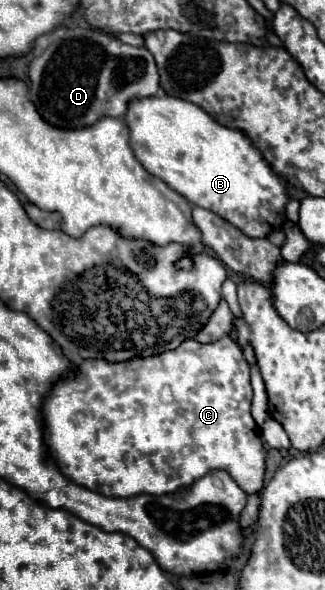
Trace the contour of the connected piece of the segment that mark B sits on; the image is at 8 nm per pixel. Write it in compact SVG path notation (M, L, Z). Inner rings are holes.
M167 94L131 100L125 122L131 132L129 146L143 168L191 204L219 214L249 238L265 238L281 226L285 182L273 174L261 152L239 130L217 124L197 104Z

